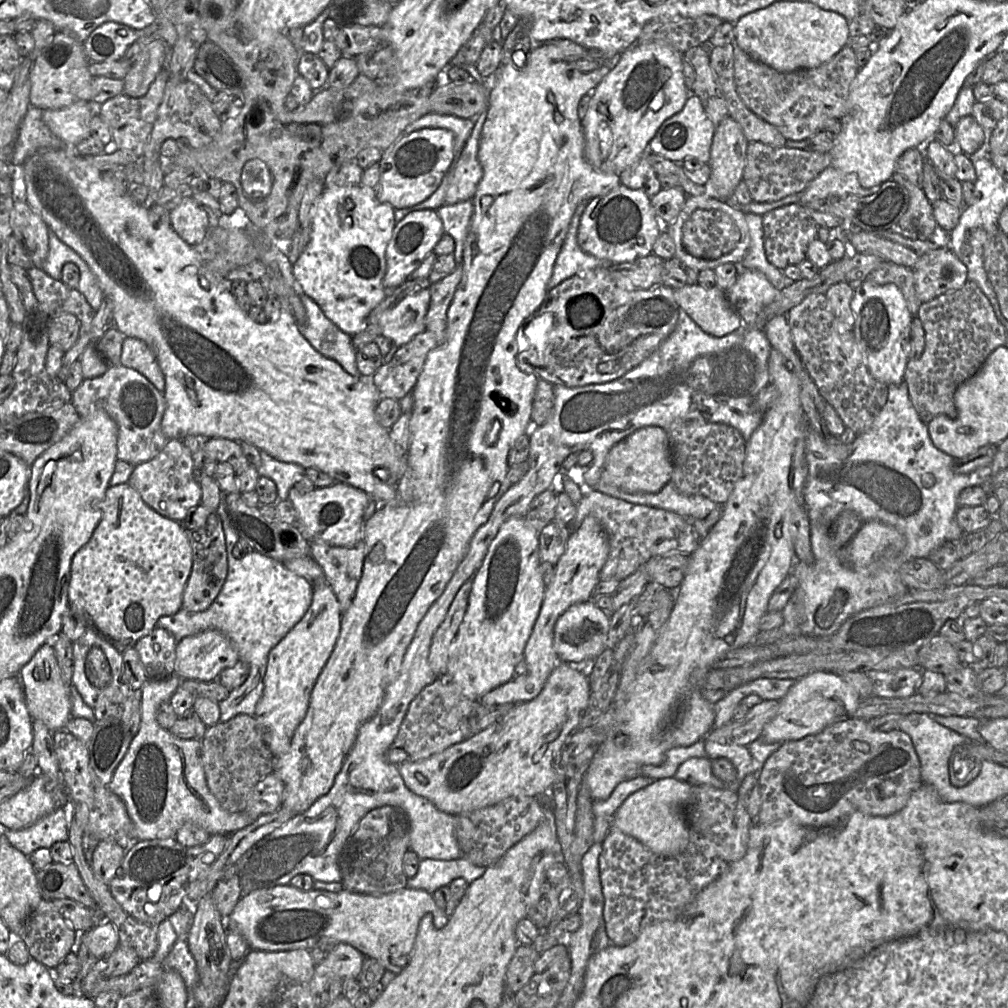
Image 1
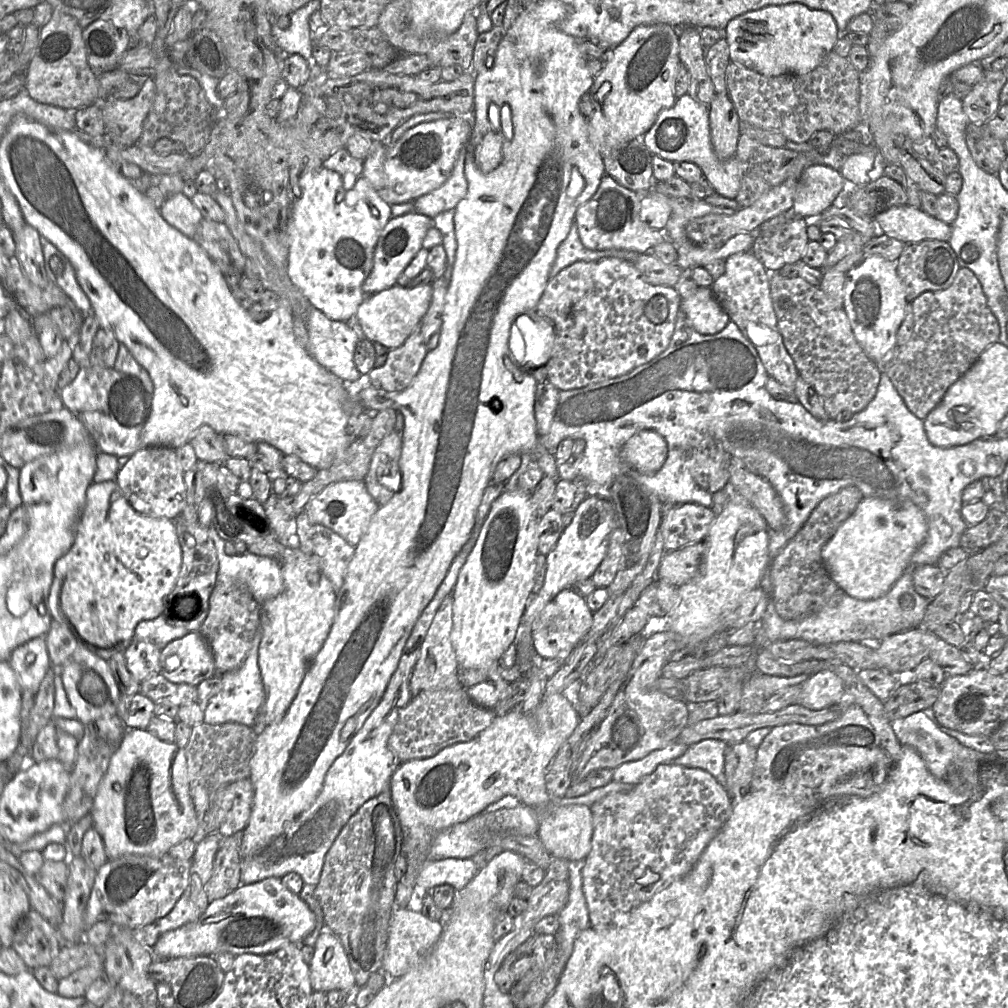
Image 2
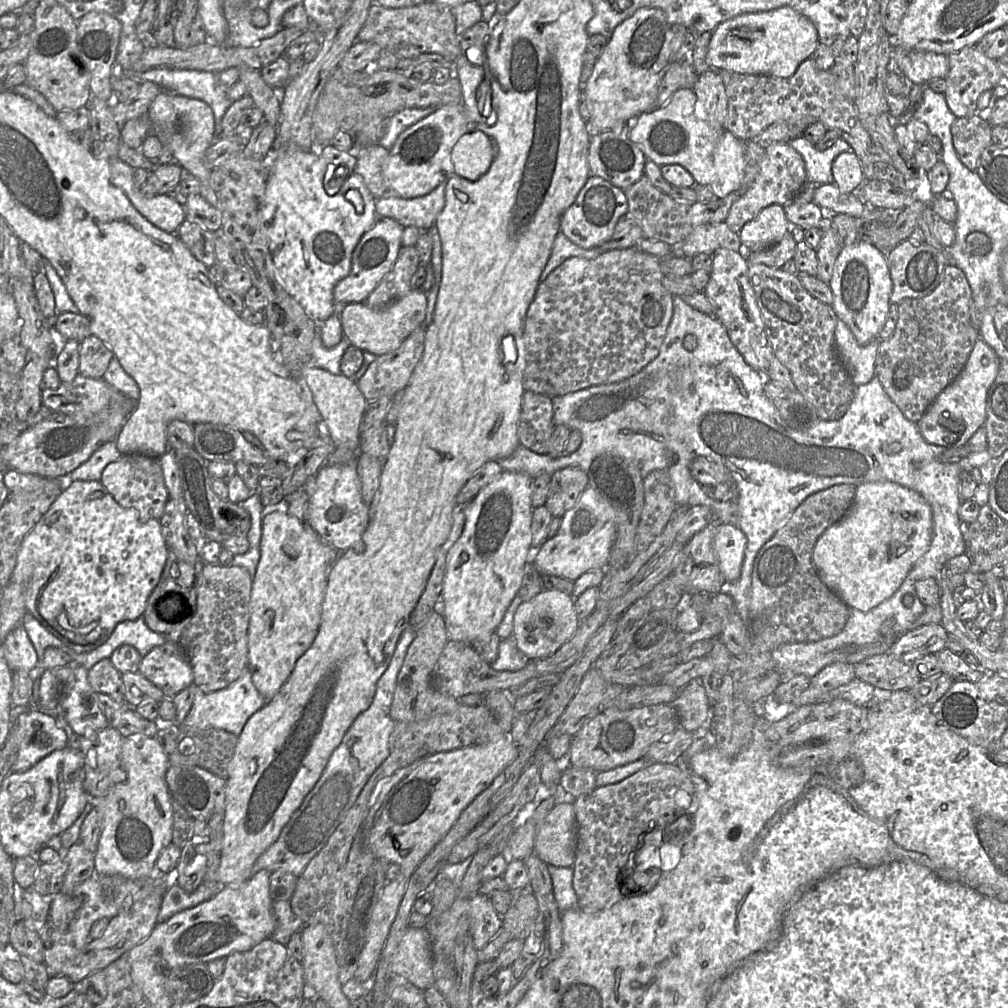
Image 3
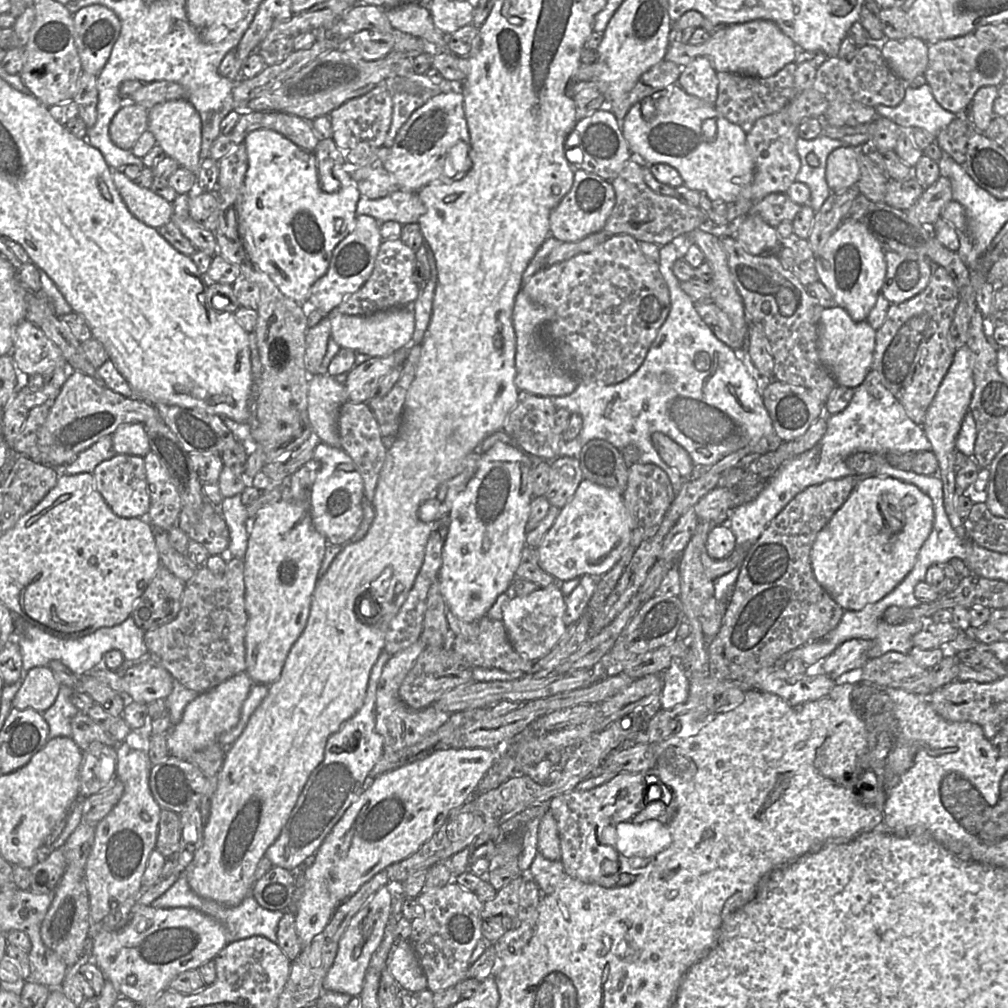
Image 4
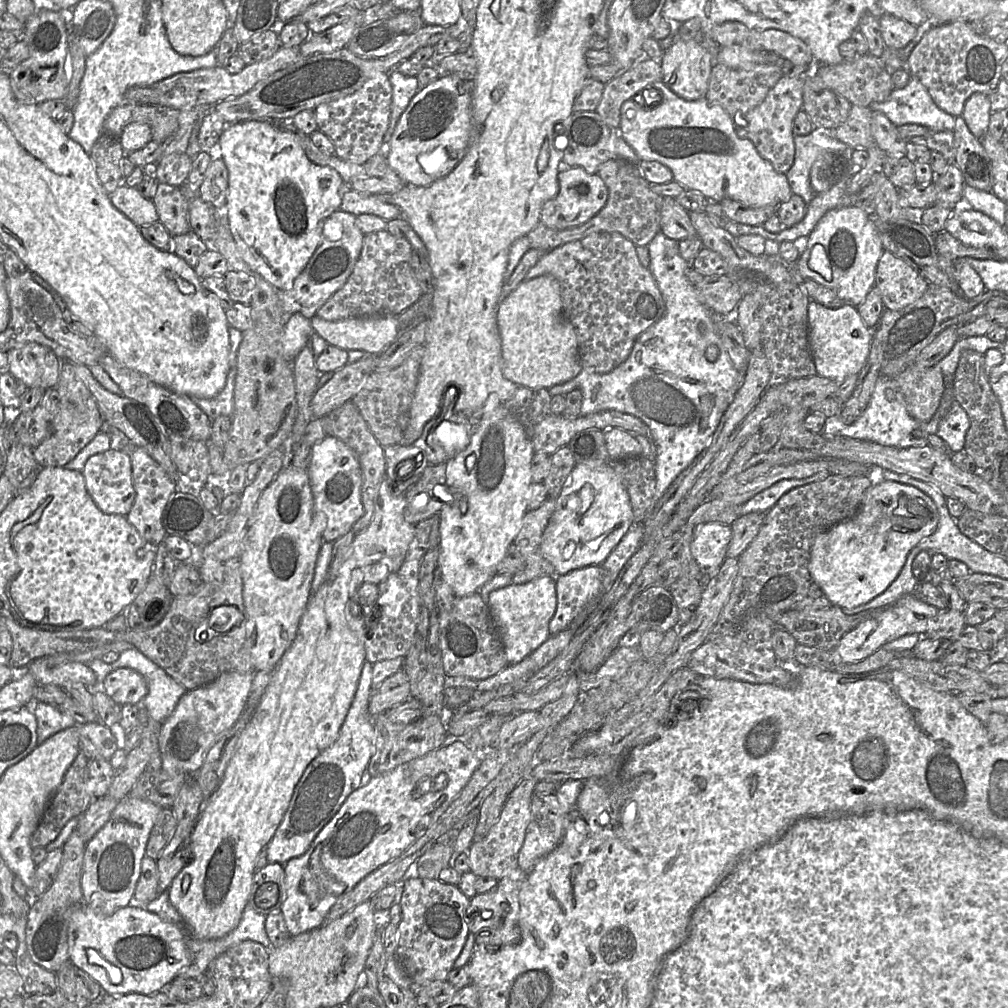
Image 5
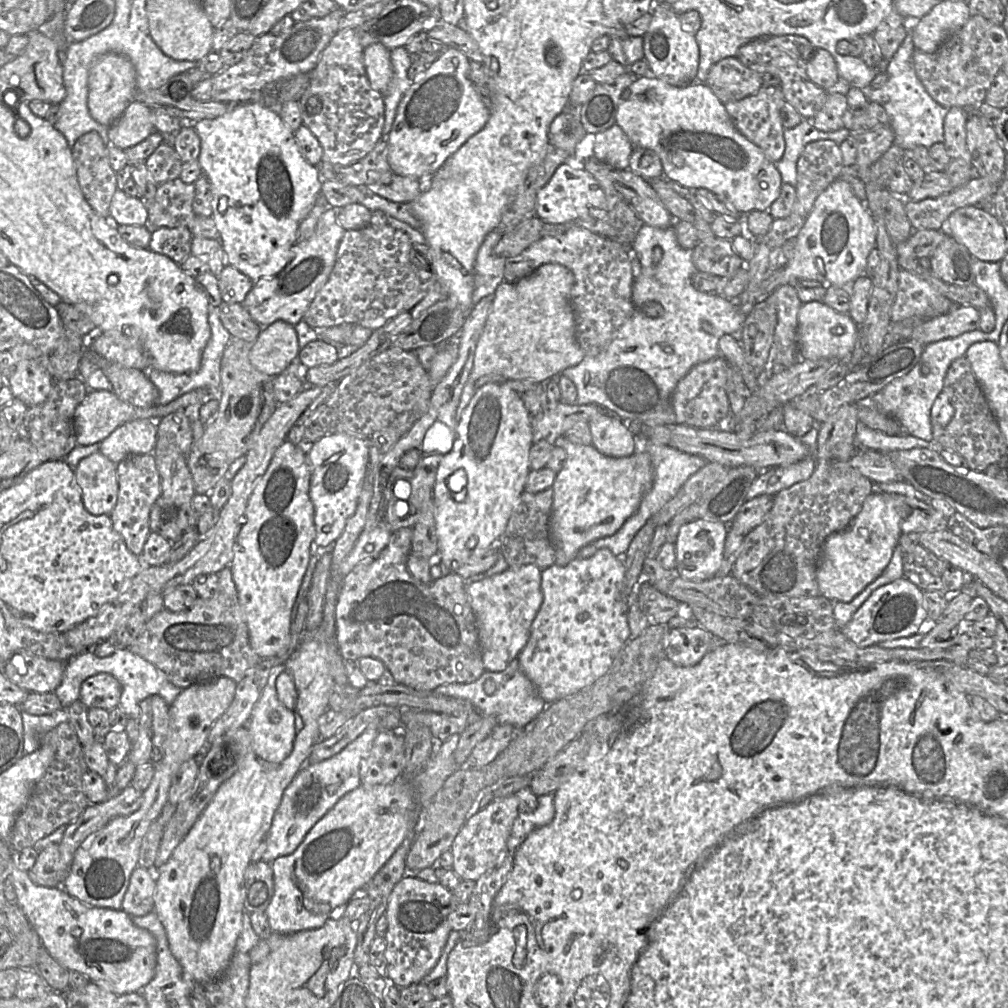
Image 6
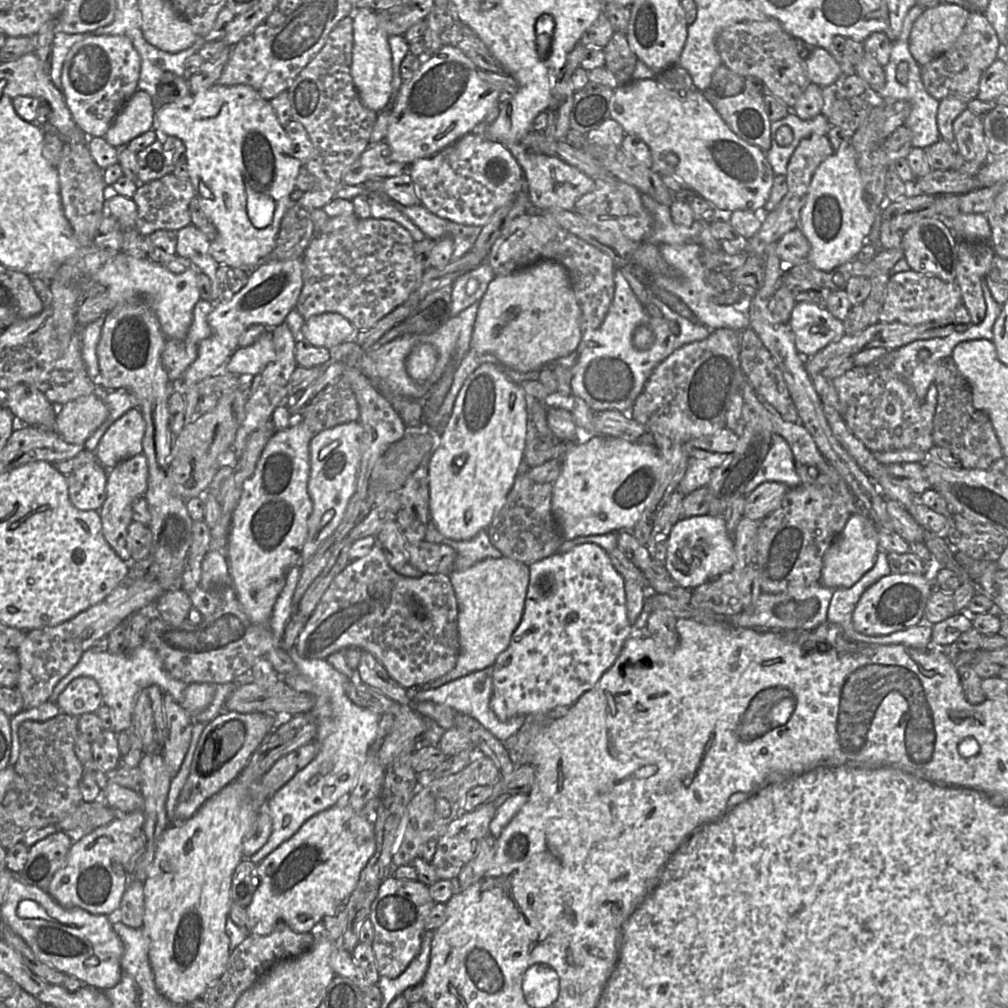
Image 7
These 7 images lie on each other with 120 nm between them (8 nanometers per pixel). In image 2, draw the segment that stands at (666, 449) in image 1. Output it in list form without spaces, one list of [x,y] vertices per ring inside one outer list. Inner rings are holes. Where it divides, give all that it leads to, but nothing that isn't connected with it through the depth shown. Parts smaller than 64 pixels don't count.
[[[641,430],[622,446],[620,456],[633,470],[653,475],[664,465],[668,457],[666,440],[653,430]]]

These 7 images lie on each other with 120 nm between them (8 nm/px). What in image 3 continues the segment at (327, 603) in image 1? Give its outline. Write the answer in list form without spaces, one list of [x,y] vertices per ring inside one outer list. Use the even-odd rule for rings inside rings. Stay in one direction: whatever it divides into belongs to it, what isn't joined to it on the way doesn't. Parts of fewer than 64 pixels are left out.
[[[274,511],[263,517],[260,559],[252,576],[248,668],[253,684],[266,701],[273,698],[285,684],[297,660],[308,650],[318,633],[329,569],[328,551],[317,540],[309,525],[285,511]]]

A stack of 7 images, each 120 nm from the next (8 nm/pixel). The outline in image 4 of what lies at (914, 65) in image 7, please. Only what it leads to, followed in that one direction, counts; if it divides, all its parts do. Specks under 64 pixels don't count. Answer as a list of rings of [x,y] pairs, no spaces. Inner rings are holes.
[[[928,84],[918,88],[907,86],[903,100],[895,107],[877,105],[874,108],[902,129],[922,129],[934,138],[957,117],[936,101]]]

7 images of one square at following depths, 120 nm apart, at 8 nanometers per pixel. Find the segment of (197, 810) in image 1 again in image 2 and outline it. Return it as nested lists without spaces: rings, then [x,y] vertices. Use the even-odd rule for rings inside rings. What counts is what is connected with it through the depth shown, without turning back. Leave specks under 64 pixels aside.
[[[132,728],[126,731],[99,784],[91,815],[93,826],[103,839],[109,860],[129,854],[160,856],[187,838],[198,839],[199,824],[183,748],[175,742],[158,739],[147,729]]]

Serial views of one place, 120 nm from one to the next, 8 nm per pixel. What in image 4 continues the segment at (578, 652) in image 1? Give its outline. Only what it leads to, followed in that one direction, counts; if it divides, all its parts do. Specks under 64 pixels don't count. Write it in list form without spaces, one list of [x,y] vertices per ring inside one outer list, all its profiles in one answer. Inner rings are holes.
[[[557,581],[547,587],[539,587],[529,595],[517,595],[507,601],[502,607],[501,621],[515,651],[530,661],[536,661],[546,656],[565,633],[565,611],[565,595]]]

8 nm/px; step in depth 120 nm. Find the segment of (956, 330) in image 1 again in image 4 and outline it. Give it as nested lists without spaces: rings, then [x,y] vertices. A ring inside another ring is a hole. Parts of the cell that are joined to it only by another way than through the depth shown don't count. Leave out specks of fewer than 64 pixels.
[[[935,266],[926,288],[905,302],[891,304],[883,325],[876,330],[872,369],[903,406],[906,415],[920,426],[957,350],[949,328],[959,299],[953,278],[945,268]]]

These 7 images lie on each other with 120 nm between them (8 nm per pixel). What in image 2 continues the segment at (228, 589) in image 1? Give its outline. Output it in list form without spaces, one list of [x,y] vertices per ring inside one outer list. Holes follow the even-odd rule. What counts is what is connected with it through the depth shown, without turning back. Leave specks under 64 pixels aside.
[[[210,526],[219,560],[216,583],[233,585],[242,583],[258,605],[278,596],[284,589],[281,568],[278,561],[251,553],[229,556],[225,553],[227,541],[220,538]],[[162,615],[152,619],[141,621],[135,628],[133,640],[147,640],[161,649],[171,641],[190,633],[185,628],[169,625]],[[262,631],[255,633],[252,639],[251,648],[241,666],[231,672],[221,675],[221,689],[211,697],[203,706],[203,722],[206,724],[223,724],[235,722],[246,726],[254,727],[256,717],[263,705],[265,691],[258,665],[259,645],[262,640]]]

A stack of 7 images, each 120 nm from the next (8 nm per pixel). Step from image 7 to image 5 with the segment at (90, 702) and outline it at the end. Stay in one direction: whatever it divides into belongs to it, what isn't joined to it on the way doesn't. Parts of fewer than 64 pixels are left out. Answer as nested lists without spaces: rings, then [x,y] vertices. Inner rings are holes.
[[[130,668],[113,671],[100,684],[100,690],[119,705],[140,705],[140,722],[143,724],[149,721],[148,711],[141,706],[142,700],[148,693],[148,684],[139,672]]]

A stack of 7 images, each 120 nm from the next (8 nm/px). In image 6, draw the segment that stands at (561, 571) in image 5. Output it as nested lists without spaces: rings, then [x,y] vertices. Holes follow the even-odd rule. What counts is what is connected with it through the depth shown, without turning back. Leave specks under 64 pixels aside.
[[[564,436],[556,440],[555,446],[562,447],[567,456],[563,468],[556,474],[551,487],[554,494],[550,534],[556,551],[555,563],[566,565],[576,559],[581,548],[592,541],[612,536],[634,515],[652,483],[653,467],[649,455],[643,449],[638,449],[630,456],[615,458],[601,454],[592,445],[574,444]]]

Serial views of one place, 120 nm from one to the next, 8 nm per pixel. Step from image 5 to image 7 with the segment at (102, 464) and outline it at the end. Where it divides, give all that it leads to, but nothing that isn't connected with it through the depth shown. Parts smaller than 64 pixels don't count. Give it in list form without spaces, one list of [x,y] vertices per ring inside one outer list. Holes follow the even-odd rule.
[[[96,459],[66,476],[69,498],[79,510],[99,511],[106,499],[107,469]]]

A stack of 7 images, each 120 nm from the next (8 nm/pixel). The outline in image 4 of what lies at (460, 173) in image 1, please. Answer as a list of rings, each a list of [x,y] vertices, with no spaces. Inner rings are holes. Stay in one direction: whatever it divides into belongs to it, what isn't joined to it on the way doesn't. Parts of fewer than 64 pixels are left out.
[[[397,189],[392,193],[371,199],[361,195],[357,202],[358,215],[369,215],[379,222],[396,221],[403,224],[418,223],[426,208],[416,191]]]

